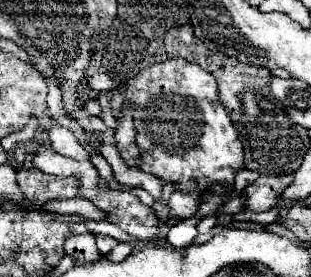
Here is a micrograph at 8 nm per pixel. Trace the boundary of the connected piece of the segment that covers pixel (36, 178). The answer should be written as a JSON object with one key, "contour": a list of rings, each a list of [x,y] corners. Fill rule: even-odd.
{"contour":[[[21,167],[17,171],[17,185],[25,195],[27,209],[41,209],[47,201],[61,201],[81,197],[79,181],[75,177],[53,177],[39,169]]]}

